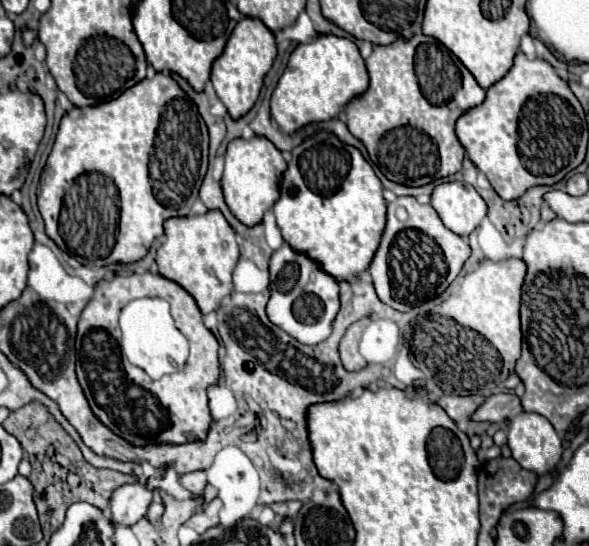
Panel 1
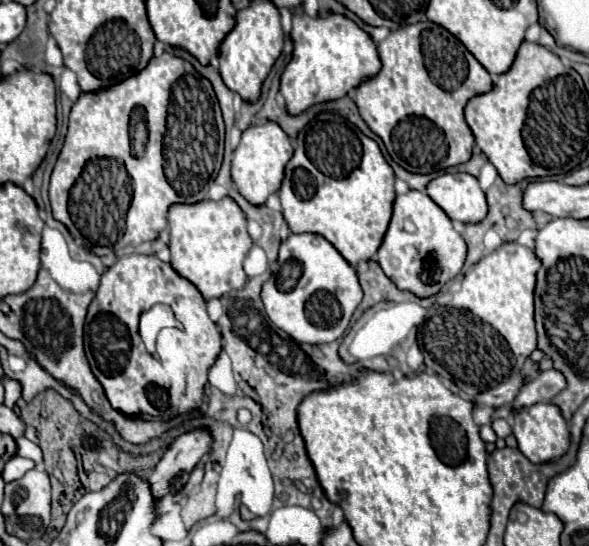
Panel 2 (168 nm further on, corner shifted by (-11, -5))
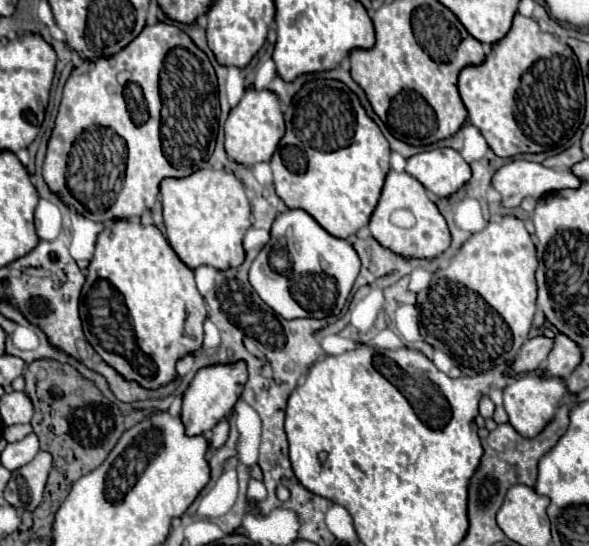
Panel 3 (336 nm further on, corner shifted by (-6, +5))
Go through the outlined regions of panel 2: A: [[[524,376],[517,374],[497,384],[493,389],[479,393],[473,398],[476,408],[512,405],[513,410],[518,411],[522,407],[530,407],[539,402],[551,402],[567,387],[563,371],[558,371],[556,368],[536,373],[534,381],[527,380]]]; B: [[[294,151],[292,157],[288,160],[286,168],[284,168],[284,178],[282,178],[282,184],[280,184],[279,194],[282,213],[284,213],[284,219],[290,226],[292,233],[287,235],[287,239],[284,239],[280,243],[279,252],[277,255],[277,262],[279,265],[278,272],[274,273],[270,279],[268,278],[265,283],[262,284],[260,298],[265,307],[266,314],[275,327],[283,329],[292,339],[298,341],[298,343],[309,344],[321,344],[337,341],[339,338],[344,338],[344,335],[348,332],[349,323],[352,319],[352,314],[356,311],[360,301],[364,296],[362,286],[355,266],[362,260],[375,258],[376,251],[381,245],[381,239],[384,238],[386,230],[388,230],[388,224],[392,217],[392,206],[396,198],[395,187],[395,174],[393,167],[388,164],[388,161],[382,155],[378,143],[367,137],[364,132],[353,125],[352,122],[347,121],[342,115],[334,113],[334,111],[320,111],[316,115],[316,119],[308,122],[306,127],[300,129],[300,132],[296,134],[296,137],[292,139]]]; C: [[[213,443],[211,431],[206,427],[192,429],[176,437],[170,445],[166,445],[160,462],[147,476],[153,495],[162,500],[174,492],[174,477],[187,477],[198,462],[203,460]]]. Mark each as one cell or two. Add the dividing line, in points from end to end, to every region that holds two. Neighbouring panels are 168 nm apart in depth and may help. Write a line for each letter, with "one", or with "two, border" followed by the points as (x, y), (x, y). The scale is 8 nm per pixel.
A: two, border (527, 380), (521, 386), (511, 404)
B: two, border (292, 233), (307, 231), (321, 234), (354, 266)
C: one

